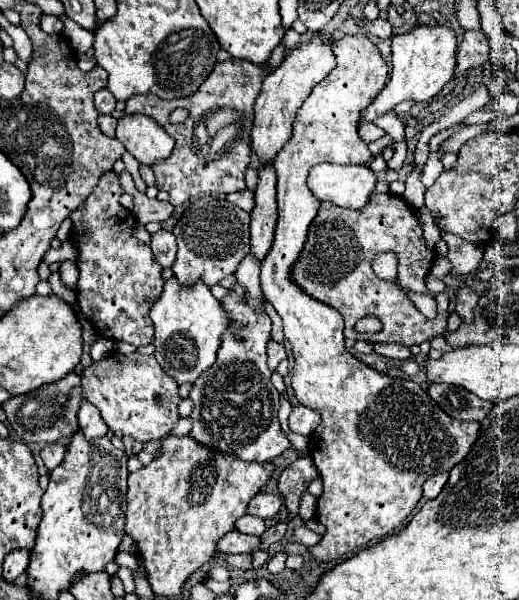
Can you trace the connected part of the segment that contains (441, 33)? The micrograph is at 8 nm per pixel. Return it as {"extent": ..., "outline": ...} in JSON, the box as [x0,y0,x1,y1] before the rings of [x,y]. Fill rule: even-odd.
{"extent":[359,26,455,124],"outline":[[[419,26],[405,34],[397,34],[391,38],[391,52],[393,52],[393,76],[385,84],[385,88],[373,98],[373,102],[363,108],[359,124],[373,124],[377,118],[385,116],[393,110],[399,102],[413,100],[423,102],[439,94],[445,82],[453,76],[455,70],[455,34],[445,26]]]}

